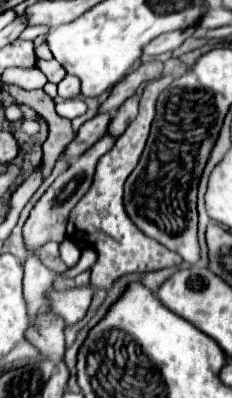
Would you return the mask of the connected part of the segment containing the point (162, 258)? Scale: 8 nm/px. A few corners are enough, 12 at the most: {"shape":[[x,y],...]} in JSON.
{"shape":[[171,76],[145,84],[139,114],[99,160],[69,214],[69,238],[93,244],[95,288],[127,272],[179,266],[123,210],[155,102]]}

